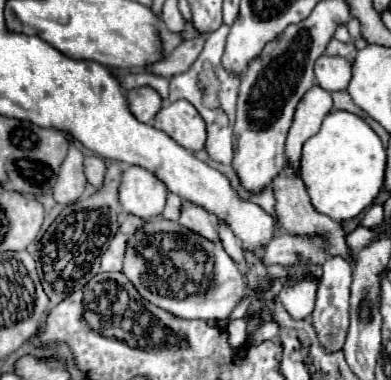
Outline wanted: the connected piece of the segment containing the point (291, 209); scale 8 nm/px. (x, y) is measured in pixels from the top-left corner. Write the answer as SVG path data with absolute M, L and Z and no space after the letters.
M286 163L284 169L272 179L272 191L274 191L274 199L276 199L276 215L278 215L278 221L282 225L282 229L286 233L326 233L326 237L330 237L330 255L338 255L342 253L342 257L348 257L350 259L350 251L348 251L348 245L346 245L346 239L344 239L344 231L342 231L342 225L340 221L334 221L326 215L320 215L312 203L310 203L310 197L306 195L306 189L304 189L304 183L300 179L300 175L296 173L296 169Z

